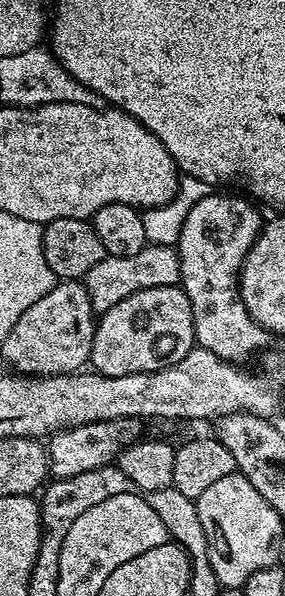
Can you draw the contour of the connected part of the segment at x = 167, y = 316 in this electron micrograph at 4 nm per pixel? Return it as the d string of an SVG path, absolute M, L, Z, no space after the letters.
M153 286L129 294L129 298L98 317L89 364L102 376L156 372L181 362L193 347L196 347L193 310L182 287Z

